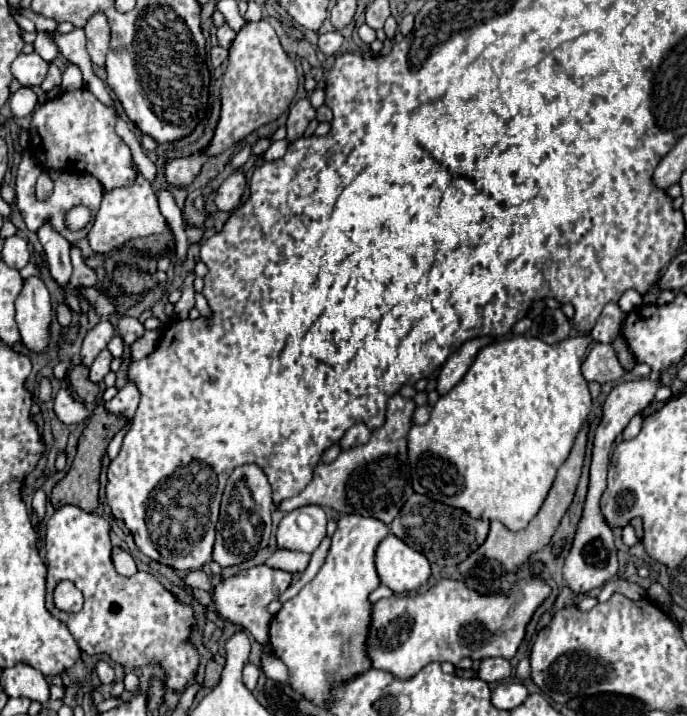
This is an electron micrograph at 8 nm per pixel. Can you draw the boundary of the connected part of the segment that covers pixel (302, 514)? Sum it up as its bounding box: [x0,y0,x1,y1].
[276,505,326,553]

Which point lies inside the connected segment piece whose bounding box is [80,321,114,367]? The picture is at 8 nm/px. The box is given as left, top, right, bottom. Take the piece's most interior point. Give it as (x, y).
(96, 339)

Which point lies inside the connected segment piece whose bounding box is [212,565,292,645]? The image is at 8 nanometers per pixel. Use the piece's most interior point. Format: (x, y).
(243, 598)

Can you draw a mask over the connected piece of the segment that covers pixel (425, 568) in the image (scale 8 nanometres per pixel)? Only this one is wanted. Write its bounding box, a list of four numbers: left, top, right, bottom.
[376,533,432,595]

